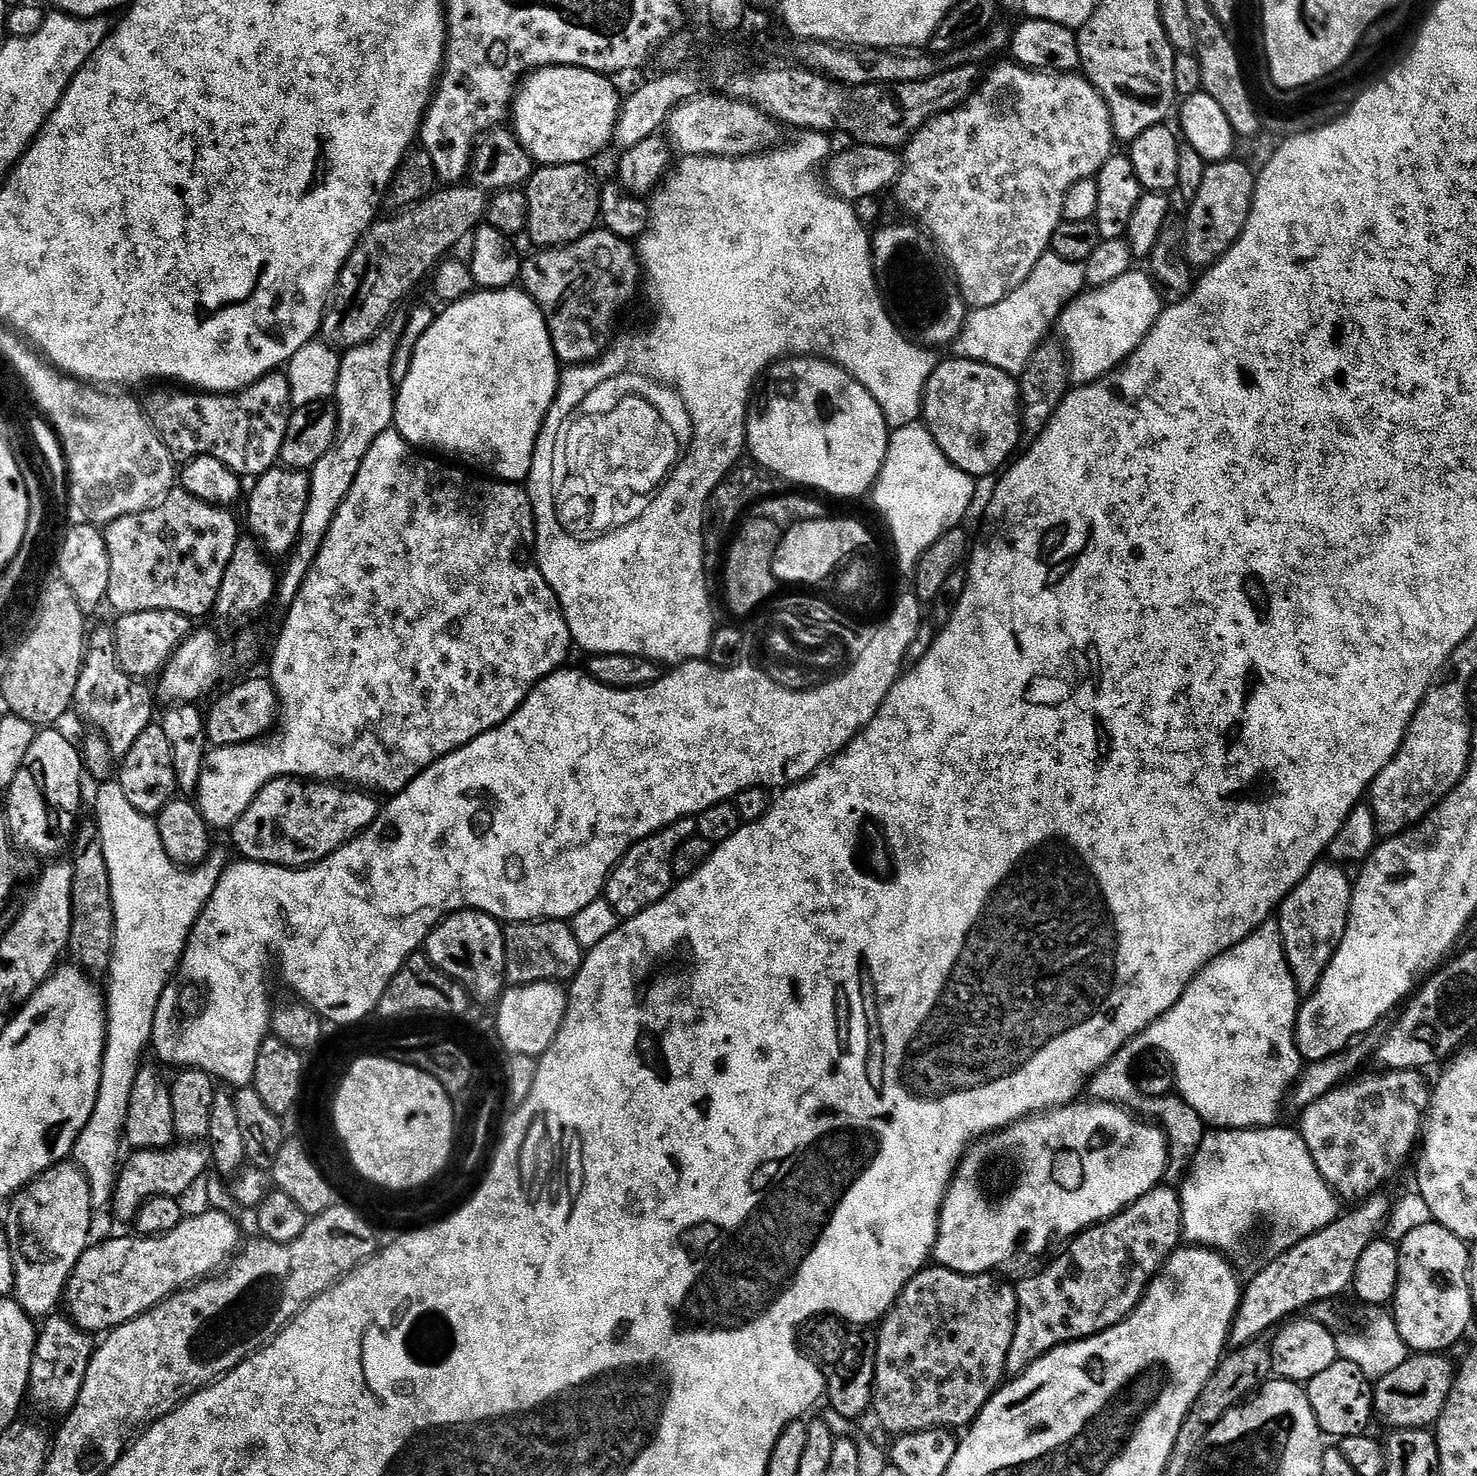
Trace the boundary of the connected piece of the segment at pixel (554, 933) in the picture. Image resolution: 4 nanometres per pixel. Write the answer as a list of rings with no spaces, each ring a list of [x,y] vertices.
[[[517,920],[504,928],[504,949],[506,950],[506,980],[509,985],[533,984],[534,982],[571,981],[580,970],[584,961],[585,949],[578,946],[578,938],[574,938],[571,923],[563,920]]]

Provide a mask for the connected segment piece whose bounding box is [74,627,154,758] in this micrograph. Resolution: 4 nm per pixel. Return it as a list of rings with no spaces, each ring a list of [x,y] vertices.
[[[111,627],[91,629],[86,640],[84,649],[84,665],[78,678],[78,690],[74,701],[75,711],[80,711],[80,716],[84,720],[89,720],[91,726],[97,733],[104,736],[106,745],[112,751],[113,757],[122,758],[134,746],[134,741],[140,737],[142,730],[154,722],[152,716],[152,692],[147,688],[143,679],[127,676],[118,662],[116,653],[116,634]]]

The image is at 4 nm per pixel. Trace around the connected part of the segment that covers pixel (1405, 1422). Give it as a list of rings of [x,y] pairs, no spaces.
[[[1444,1354],[1409,1355],[1398,1370],[1390,1370],[1374,1384],[1374,1412],[1389,1424],[1389,1429],[1427,1429],[1439,1420],[1442,1410],[1452,1393],[1454,1364]]]

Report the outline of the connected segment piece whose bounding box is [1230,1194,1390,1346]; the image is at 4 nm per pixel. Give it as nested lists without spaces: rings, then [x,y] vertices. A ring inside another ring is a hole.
[[[1377,1194],[1353,1208],[1356,1208],[1353,1212],[1345,1211],[1333,1224],[1298,1242],[1289,1252],[1269,1259],[1268,1265],[1249,1284],[1247,1281],[1240,1297],[1240,1309],[1232,1323],[1233,1345],[1259,1341],[1263,1332],[1271,1333],[1281,1322],[1303,1313],[1314,1302],[1339,1297],[1339,1292],[1351,1285],[1358,1258],[1362,1258],[1366,1246],[1385,1231],[1390,1200],[1388,1202],[1384,1194]]]

